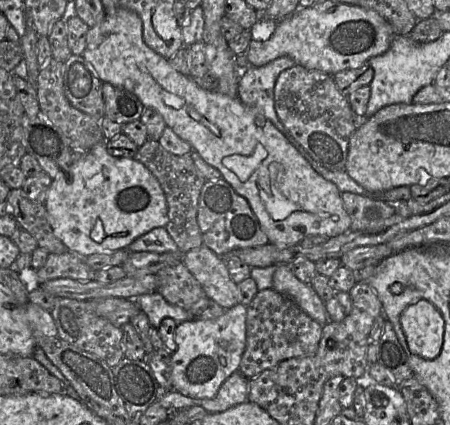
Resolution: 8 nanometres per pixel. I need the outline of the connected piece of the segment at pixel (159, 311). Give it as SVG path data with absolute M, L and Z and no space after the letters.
M158 292L142 294L137 296L136 298L126 298L126 299L135 300L140 310L142 310L147 315L150 325L155 328L158 328L160 326L164 318L171 318L175 320L177 323L196 319L196 317L191 312L168 303L164 299L164 297L161 296Z

